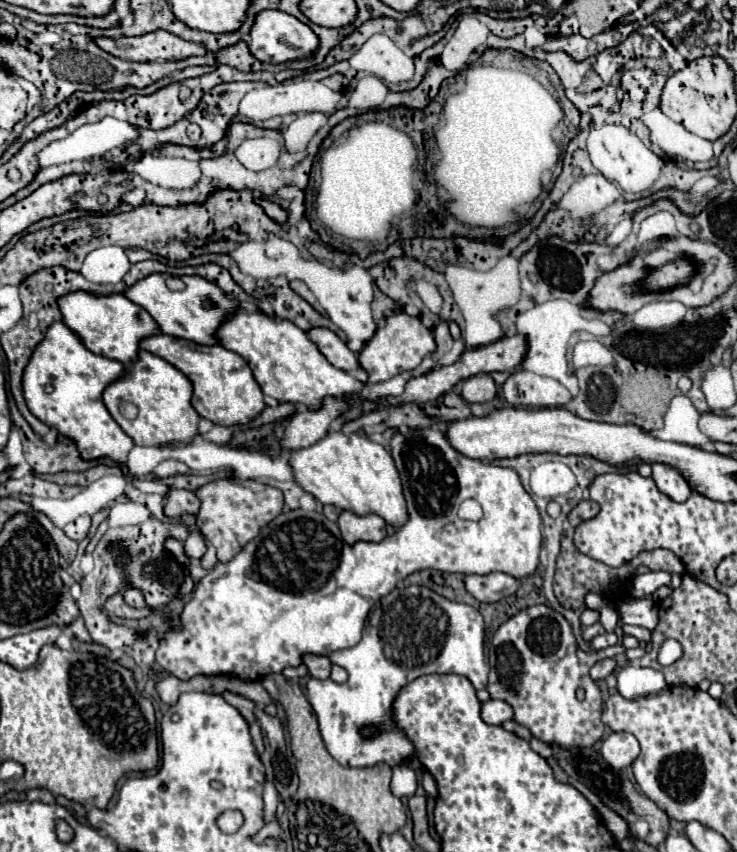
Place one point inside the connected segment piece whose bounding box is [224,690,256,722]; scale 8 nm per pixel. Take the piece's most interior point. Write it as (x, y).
(246, 707)

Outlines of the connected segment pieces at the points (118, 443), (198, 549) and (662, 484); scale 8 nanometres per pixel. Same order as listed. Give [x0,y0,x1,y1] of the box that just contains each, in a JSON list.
[[24,322,134,464],[184,530,206,558],[652,462,690,500]]

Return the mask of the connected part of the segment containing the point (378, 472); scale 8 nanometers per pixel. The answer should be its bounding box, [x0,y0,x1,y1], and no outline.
[288,430,408,528]

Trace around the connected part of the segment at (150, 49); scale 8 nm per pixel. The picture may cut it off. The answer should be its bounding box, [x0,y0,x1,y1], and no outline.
[94,30,206,62]

